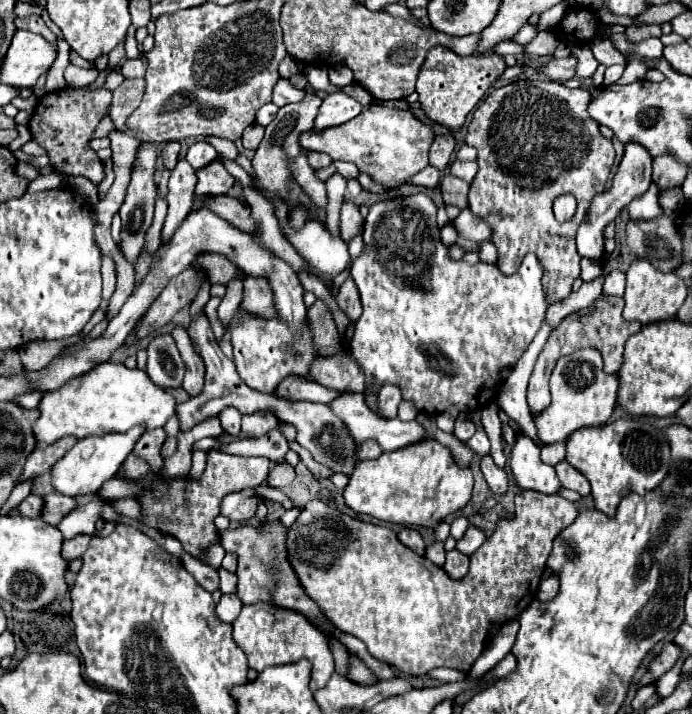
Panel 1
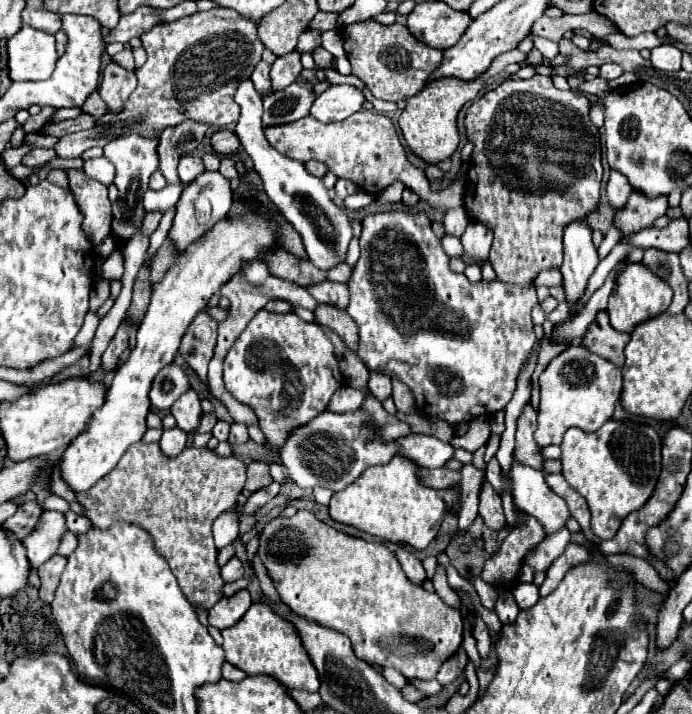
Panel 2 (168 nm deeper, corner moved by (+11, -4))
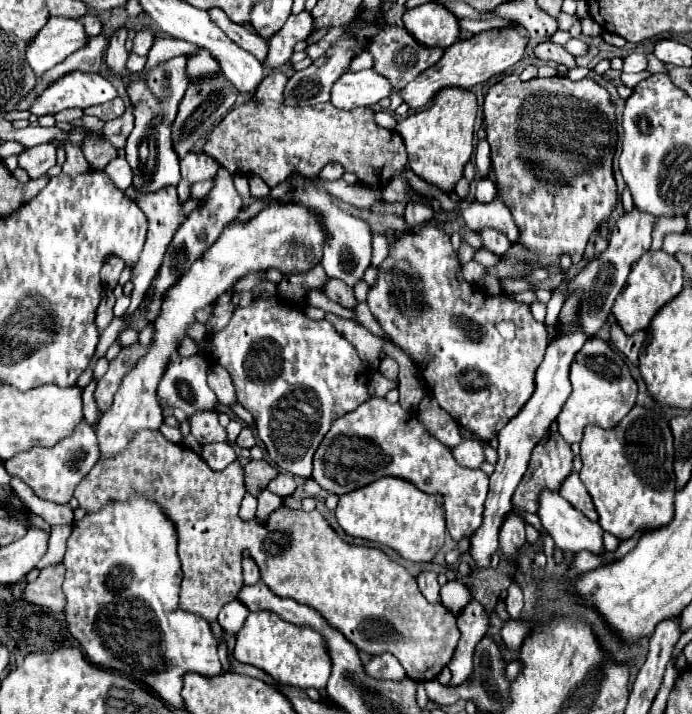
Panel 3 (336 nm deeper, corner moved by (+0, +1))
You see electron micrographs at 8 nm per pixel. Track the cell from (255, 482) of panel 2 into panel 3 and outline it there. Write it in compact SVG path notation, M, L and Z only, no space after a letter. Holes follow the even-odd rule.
M251 460L245 464L245 486L251 496L257 496L267 484L279 474L277 468L273 468L267 460Z

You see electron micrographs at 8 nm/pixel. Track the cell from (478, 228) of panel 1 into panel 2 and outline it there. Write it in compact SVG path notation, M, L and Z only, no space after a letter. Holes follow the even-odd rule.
M472 221L462 235L462 245L464 245L466 255L486 261L490 253L490 245L492 245L492 231L484 227L482 223Z

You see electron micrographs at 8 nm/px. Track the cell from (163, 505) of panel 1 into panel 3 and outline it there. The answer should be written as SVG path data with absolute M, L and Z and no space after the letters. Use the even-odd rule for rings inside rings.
M141 430L139 434L135 434L127 450L123 450L117 458L97 462L87 478L83 478L83 482L75 488L75 498L87 514L97 512L111 502L125 502L133 496L143 496L163 508L175 528L179 528L179 558L185 574L179 606L183 610L199 614L209 622L217 622L223 604L235 600L239 594L240 575L237 572L241 574L241 554L243 550L247 550L255 558L261 570L261 580L271 588L271 592L319 610L327 618L327 622L343 632L359 650L371 656L391 652L399 658L411 680L423 682L437 678L437 674L451 662L461 638L457 618L443 606L443 602L427 602L415 578L403 566L393 562L379 548L345 542L317 510L303 512L283 506L269 516L267 524L259 524L257 520L243 522L239 518L242 493L246 493L246 488L243 466L239 460L231 462L219 472L211 470L197 452L183 444L169 442L159 430Z

